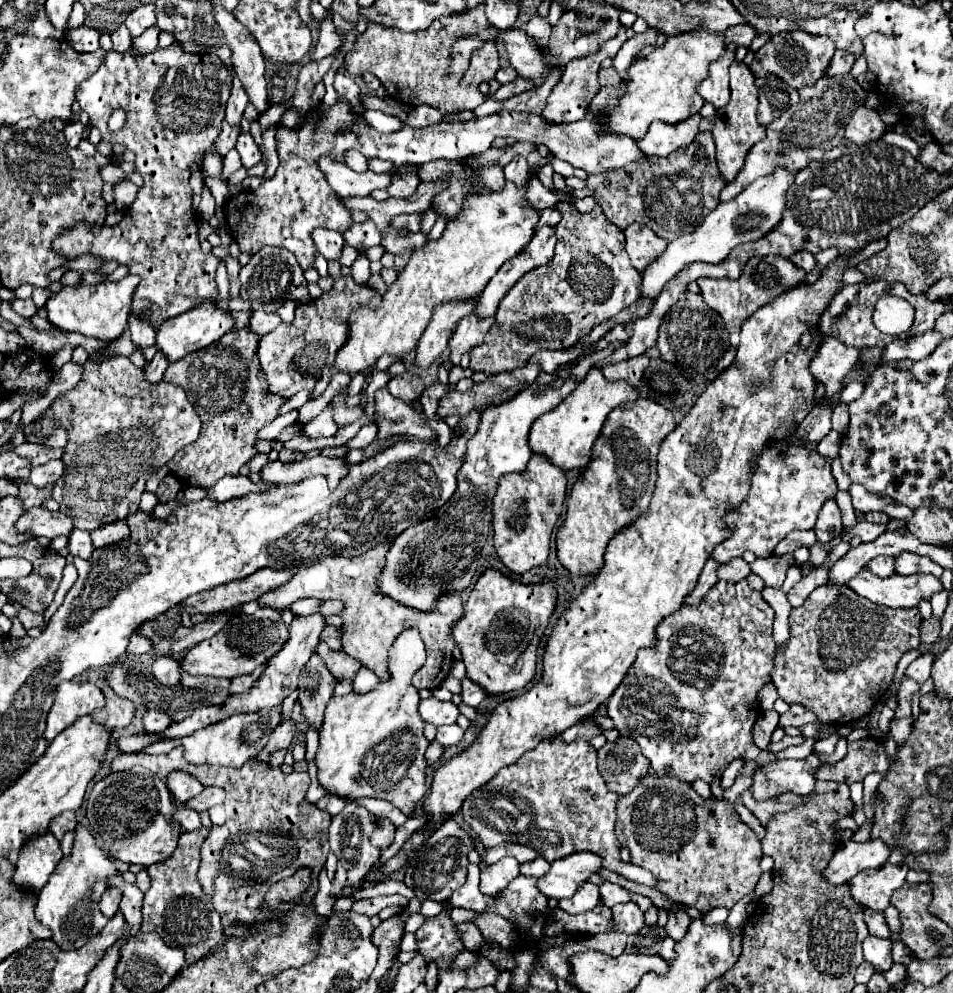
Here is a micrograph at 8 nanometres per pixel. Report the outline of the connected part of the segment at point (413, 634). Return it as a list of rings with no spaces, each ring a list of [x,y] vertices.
[[[415,628],[397,636],[389,652],[391,680],[381,682],[367,694],[347,694],[331,698],[319,730],[319,786],[327,794],[353,798],[381,798],[411,816],[425,796],[425,750],[429,740],[423,736],[419,718],[419,694],[411,684],[413,674],[425,664],[425,644]]]

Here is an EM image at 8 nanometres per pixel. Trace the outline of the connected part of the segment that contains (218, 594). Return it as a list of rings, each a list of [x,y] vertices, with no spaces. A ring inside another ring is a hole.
[[[263,568],[263,570],[257,570],[255,574],[239,580],[239,582],[229,582],[229,584],[215,586],[211,590],[193,594],[191,598],[187,598],[183,602],[181,612],[211,614],[211,612],[223,612],[223,610],[241,606],[245,602],[257,600],[265,592],[271,592],[271,590],[287,584],[295,572],[297,572],[297,568],[283,568],[283,570]]]

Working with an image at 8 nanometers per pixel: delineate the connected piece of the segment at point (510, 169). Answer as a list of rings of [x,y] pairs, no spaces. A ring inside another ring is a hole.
[[[515,158],[511,160],[505,168],[505,178],[507,182],[513,182],[517,188],[523,188],[527,184],[527,178],[529,178],[529,166],[527,166],[527,160],[525,158]]]

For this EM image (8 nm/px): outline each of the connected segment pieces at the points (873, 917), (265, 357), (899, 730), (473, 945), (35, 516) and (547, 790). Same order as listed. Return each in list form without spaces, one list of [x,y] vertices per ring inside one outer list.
[[[865,908],[863,914],[865,914],[865,924],[867,924],[867,928],[869,928],[869,934],[879,936],[879,938],[891,938],[891,932],[889,932],[889,928],[887,928],[887,922],[885,922],[885,918],[883,918],[883,912]]]
[[[341,276],[327,294],[297,306],[295,320],[291,324],[279,324],[275,330],[261,336],[257,356],[269,384],[269,392],[281,398],[291,398],[299,390],[311,392],[321,378],[323,368],[333,366],[335,350],[339,350],[347,338],[349,314],[365,304],[375,308],[381,304],[381,296],[371,288],[367,290],[359,286],[351,276]]]
[[[901,718],[901,720],[891,722],[889,734],[895,738],[897,746],[903,746],[903,742],[907,740],[907,736],[911,734],[911,726],[913,726],[913,718]]]
[[[463,922],[463,924],[459,924],[459,932],[463,934],[465,948],[469,948],[469,950],[479,950],[481,948],[483,940],[479,940],[479,928],[475,924]]]
[[[35,506],[31,510],[27,510],[17,522],[15,522],[15,530],[17,532],[27,532],[33,538],[37,536],[47,536],[47,538],[55,538],[55,536],[69,536],[73,530],[73,520],[63,514],[63,512],[51,512],[43,506]]]
[[[545,738],[485,786],[471,792],[461,806],[461,814],[485,848],[517,842],[539,850],[549,862],[587,850],[603,856],[607,870],[655,888],[659,882],[651,872],[623,862],[619,856],[621,844],[615,836],[617,800],[619,794],[607,790],[597,770],[597,752],[589,742],[563,744],[561,738]]]

